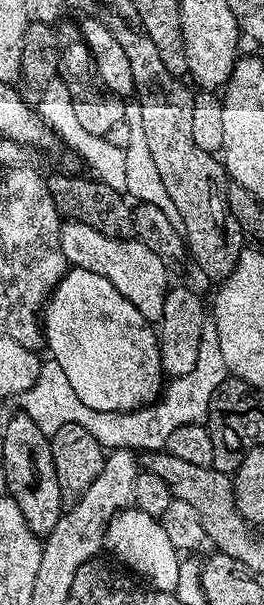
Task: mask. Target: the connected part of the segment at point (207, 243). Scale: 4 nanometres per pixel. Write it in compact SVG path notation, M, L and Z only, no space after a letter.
M114 18L108 25L114 32L116 42L124 46L124 54L128 54L134 79L133 95L141 106L141 121L144 122L149 152L156 162L156 169L160 170L161 181L173 205L184 220L189 259L192 264L194 260L195 266L208 279L215 282L227 280L232 270L236 270L236 262L244 247L244 232L230 215L226 166L215 153L200 150L192 139L192 102L195 93L189 92L179 77L168 74L152 38L145 36L137 27L129 28L126 24L129 23Z

